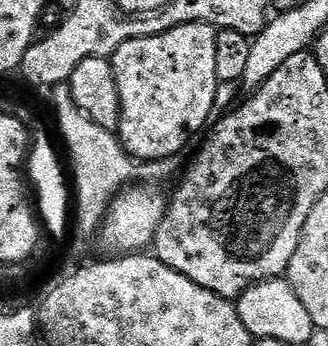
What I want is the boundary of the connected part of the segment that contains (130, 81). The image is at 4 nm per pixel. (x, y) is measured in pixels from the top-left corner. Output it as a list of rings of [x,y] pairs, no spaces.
[[[178,22],[175,26],[167,27],[165,32],[158,32],[154,36],[138,36],[134,40],[126,40],[120,50],[116,50],[112,57],[114,73],[116,74],[116,86],[120,90],[120,122],[118,123],[117,135],[120,137],[122,145],[135,160],[145,160],[147,162],[159,162],[166,160],[169,156],[174,156],[186,143],[189,142],[190,136],[194,136],[206,123],[209,125],[210,111],[214,108],[214,99],[218,96],[220,81],[216,74],[216,38],[218,32],[212,24],[199,24],[197,22]]]

